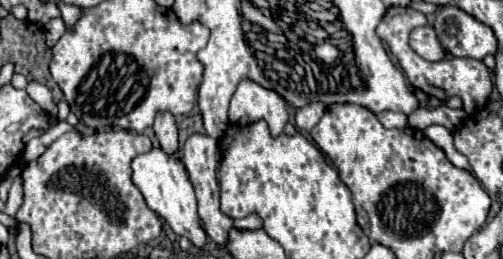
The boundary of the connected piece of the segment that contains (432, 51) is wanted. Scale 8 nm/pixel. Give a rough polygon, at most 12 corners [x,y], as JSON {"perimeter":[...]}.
{"perimeter":[[430,25],[412,31],[410,47],[426,61],[442,61],[446,51]]}

